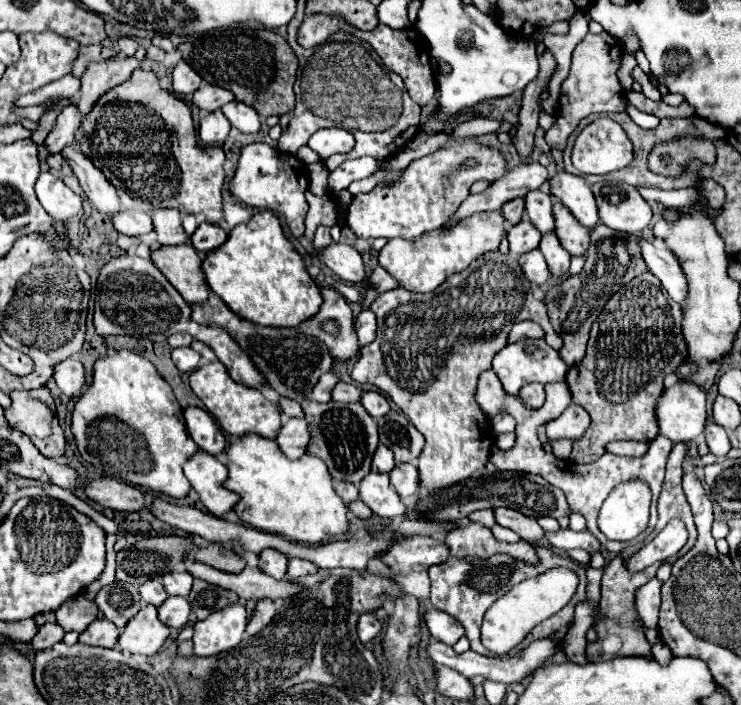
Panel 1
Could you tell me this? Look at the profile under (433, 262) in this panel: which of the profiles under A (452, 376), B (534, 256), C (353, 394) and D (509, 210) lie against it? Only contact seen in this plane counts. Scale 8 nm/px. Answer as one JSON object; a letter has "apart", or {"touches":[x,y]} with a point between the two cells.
{"A":{"touches":[463,268]},"B":"apart","C":"apart","D":{"touches":[503,218]}}

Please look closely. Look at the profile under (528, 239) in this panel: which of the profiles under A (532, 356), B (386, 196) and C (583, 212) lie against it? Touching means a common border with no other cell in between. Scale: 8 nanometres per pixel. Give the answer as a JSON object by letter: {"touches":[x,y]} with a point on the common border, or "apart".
{"A":"apart","B":"apart","C":"apart"}

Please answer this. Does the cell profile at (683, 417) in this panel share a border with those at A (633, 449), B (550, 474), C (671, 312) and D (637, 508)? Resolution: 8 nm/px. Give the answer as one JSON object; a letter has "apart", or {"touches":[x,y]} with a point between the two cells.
{"A":"apart","B":{"touches":[665,436]},"C":{"touches":[656,413]},"D":"apart"}

